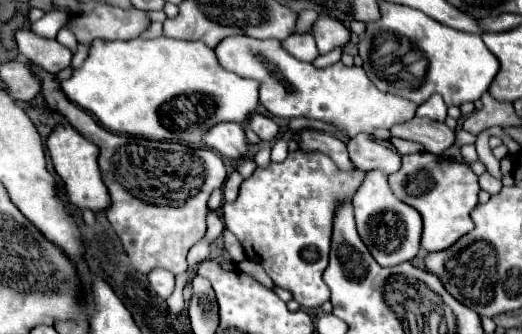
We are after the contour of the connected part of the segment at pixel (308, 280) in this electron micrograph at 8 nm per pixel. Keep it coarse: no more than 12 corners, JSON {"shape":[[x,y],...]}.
{"shape":[[322,152],[256,168],[224,224],[306,308],[340,202],[364,182]]}

